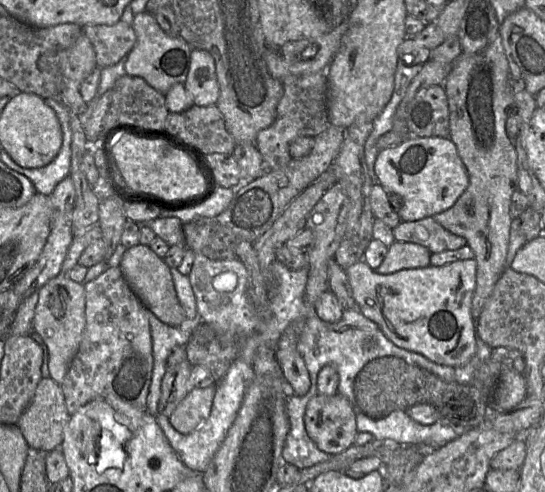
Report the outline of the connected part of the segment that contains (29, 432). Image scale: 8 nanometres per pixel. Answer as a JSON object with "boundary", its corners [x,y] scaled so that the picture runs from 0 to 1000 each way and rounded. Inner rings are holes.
{"boundary":[[[92,766],[75,768],[55,821],[40,839],[29,864],[39,874],[53,909],[90,919],[112,904],[117,870],[127,848],[128,841],[121,831],[110,783]]]}

